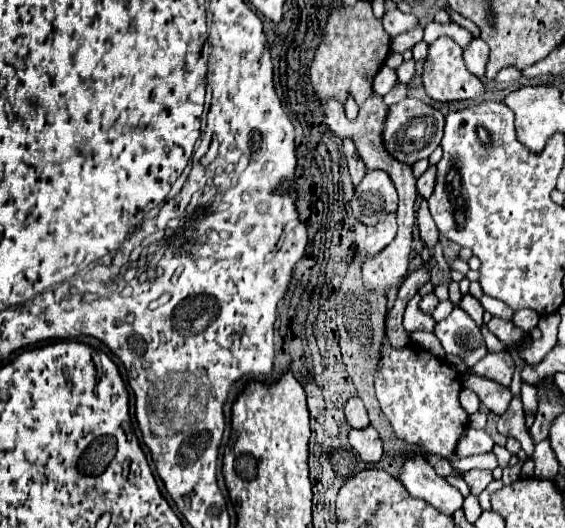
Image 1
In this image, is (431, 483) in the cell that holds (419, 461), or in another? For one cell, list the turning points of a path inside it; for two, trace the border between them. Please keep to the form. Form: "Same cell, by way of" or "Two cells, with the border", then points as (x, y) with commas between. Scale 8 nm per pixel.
Same cell, by way of (422, 481)

